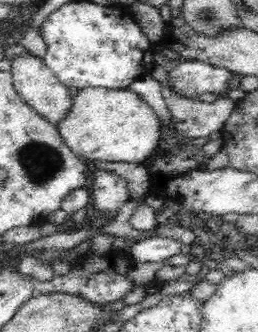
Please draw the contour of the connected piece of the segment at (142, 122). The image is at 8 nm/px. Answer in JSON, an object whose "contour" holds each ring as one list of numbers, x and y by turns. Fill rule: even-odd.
{"contour":[[86,87,71,100,68,112,57,122,66,146,84,159,143,164,160,143,159,118,131,90]]}

